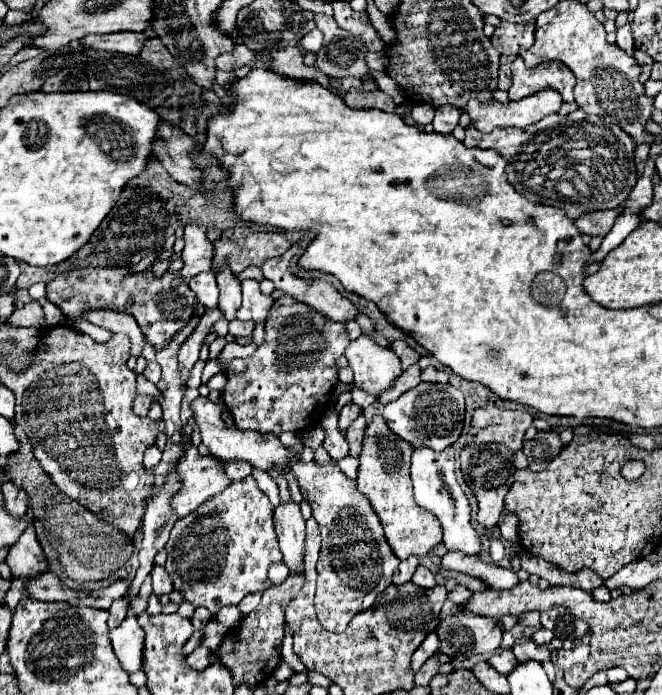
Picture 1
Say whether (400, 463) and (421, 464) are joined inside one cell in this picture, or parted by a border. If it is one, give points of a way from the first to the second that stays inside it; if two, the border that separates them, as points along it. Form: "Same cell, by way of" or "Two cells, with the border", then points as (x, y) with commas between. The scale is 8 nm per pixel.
Two cells, with the border (414, 448), (413, 455), (411, 456), (414, 501), (426, 511), (430, 511), (440, 521), (441, 530), (443, 530), (443, 541)

